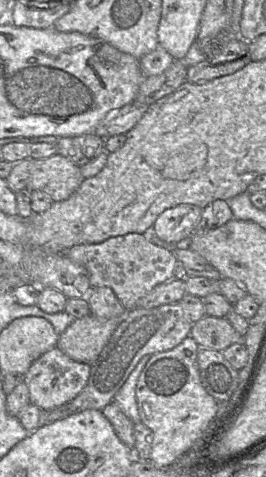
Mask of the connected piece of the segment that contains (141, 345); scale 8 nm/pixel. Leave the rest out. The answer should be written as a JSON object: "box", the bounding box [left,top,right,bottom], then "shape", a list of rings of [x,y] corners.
{"box":[68,303,193,412],"shape":[[[180,303],[161,305],[156,308],[134,308],[127,311],[113,332],[99,357],[91,366],[85,388],[68,403],[72,412],[100,410],[110,404],[116,393],[124,385],[140,359],[145,355],[171,350],[190,336],[193,326]]]}

